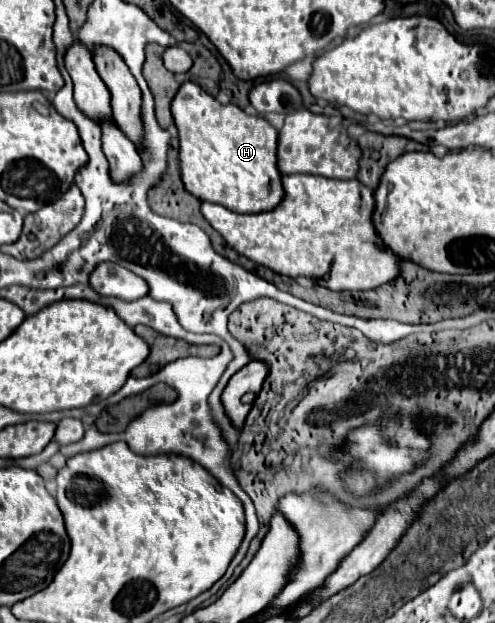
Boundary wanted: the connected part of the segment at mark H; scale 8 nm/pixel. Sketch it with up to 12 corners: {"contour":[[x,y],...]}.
{"contour":[[181,85],[187,191],[265,213],[285,191],[279,131]]}

